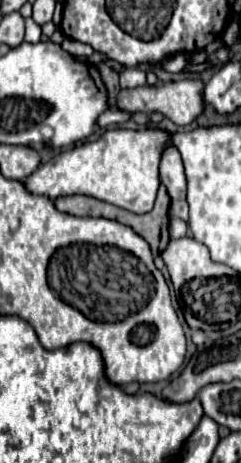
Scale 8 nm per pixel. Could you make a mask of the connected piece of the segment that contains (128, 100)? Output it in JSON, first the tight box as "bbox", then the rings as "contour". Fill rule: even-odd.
{"bbox":[117,80,205,124],"contour":[[[173,80],[165,84],[157,84],[151,88],[149,84],[139,88],[125,88],[119,90],[117,106],[127,112],[161,112],[175,124],[191,124],[205,108],[203,104],[203,82],[201,80]]]}

